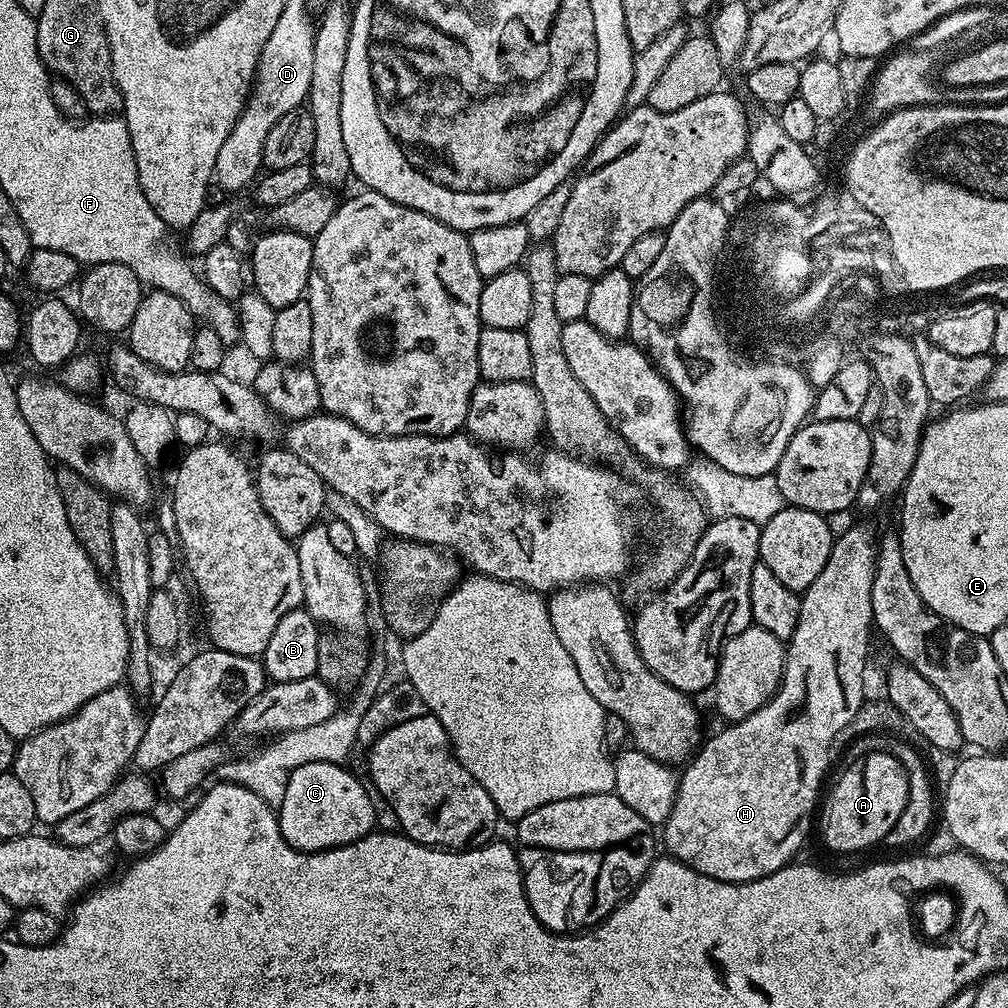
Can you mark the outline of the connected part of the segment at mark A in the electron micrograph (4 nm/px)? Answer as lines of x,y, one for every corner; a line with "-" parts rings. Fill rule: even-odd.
891,751
872,752
861,760
856,760
836,780
832,793
828,796
828,805
824,808
824,844
832,852
860,852
863,848
872,848
876,843
887,841
890,830
902,810
906,810
908,797
908,775
900,760

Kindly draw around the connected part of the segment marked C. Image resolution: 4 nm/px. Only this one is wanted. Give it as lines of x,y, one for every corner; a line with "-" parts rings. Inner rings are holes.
306,762
306,766
298,766
298,770
290,774
290,782
286,782
286,798
282,798
278,806
282,838
286,838
290,846
300,852
324,852
327,848
341,848
361,840
377,827
376,808
372,805
373,793
366,784
364,789
363,782
346,769
344,764

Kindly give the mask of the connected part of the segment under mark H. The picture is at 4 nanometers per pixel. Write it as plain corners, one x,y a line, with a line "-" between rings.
853,526
846,530
846,534
835,537
830,550
830,558
826,566
822,566
822,574
810,582
810,586
800,596
800,609
798,610
798,622
792,637
786,642
786,655
784,658
784,673
780,679
780,686
773,696
754,714
750,714
745,720
737,720
729,723
728,728
716,732
712,737
703,741
702,747
687,761
686,767
679,773
676,786
676,801
668,815
668,821
662,825
664,832
664,844
668,847
667,855
674,860
681,860
686,866
698,870
715,880
730,882
731,884
745,884
751,880
757,880
763,876
774,874
779,868
793,863
796,851
804,844
808,831
812,828
812,811
816,808
816,795
820,792
820,783
824,780
824,771
830,765
828,751
835,740
835,736
854,714
858,713
860,704
866,699
864,693
864,663
868,660
868,628
873,627
872,603
870,602
870,590
874,586
874,574
876,573
876,543
877,533
872,533
868,528

